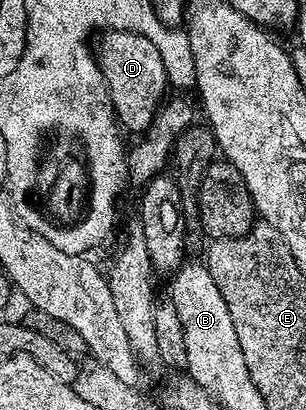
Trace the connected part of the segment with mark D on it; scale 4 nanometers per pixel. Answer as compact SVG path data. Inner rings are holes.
M106 31L101 38L101 45L95 48L97 65L101 68L101 77L109 91L113 111L119 117L120 127L130 128L136 134L145 133L166 99L165 83L171 80L171 74L165 69L159 50L155 50L143 34Z

